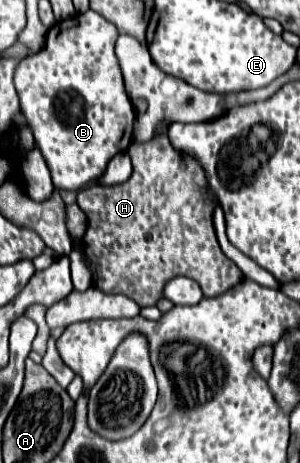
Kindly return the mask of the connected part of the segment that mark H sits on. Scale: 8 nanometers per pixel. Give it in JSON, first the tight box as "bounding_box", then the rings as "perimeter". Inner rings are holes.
{"bounding_box":[77,136,243,306],"perimeter":[[[159,136],[159,138],[149,140],[149,142],[133,142],[127,152],[129,152],[131,162],[133,162],[133,174],[131,174],[131,178],[129,178],[127,182],[115,184],[115,186],[91,184],[91,186],[83,188],[83,190],[77,194],[77,204],[79,204],[79,208],[87,214],[87,232],[85,232],[85,236],[83,236],[83,252],[85,252],[87,258],[91,260],[93,286],[95,286],[95,288],[101,288],[103,292],[111,292],[111,294],[125,294],[125,296],[133,298],[139,306],[157,306],[157,302],[163,298],[163,288],[165,288],[165,284],[167,284],[169,280],[177,278],[177,276],[187,276],[187,278],[193,278],[195,282],[199,282],[199,286],[203,288],[203,294],[205,294],[207,298],[221,296],[221,294],[225,294],[227,290],[231,290],[233,286],[237,286],[237,284],[243,280],[243,274],[239,272],[237,264],[231,262],[231,260],[223,254],[223,250],[221,250],[221,246],[219,246],[219,242],[217,242],[217,238],[215,238],[215,228],[213,228],[211,216],[213,216],[213,208],[215,208],[217,202],[215,202],[213,192],[207,188],[207,178],[205,178],[203,168],[201,168],[193,158],[187,158],[187,156],[179,154],[179,152],[171,146],[171,142],[169,142],[167,136]]]}

